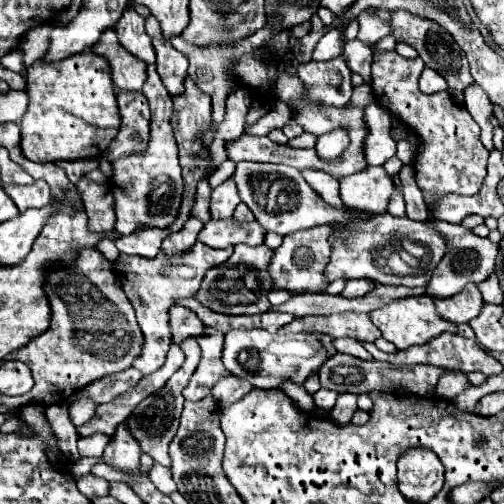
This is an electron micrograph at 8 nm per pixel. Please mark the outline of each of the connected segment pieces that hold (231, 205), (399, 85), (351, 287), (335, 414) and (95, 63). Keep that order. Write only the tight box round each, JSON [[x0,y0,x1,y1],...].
[[210,180,240,220],[372,52,488,202],[342,279,372,298],[330,394,358,424],[20,52,120,162]]

